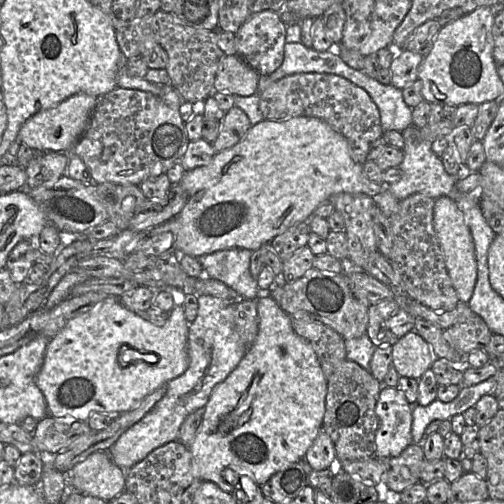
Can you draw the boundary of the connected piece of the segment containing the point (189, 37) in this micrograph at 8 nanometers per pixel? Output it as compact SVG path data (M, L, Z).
M157 12L136 18L127 26L115 29L115 36L121 53L127 58L140 56L146 42L157 42L168 54L166 67L170 85L183 101L193 104L194 114L201 112L201 104L212 95L215 77L225 54L217 43L217 29L197 29L184 23L174 12Z

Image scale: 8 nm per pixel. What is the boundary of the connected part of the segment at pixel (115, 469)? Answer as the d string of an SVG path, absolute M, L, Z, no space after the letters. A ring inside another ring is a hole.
M108 450L91 453L64 473L66 485L72 486L74 492L110 501L125 491L125 471L113 461Z

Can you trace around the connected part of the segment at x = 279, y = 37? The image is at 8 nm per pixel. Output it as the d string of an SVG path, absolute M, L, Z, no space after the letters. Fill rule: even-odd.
M278 12L253 14L235 34L236 55L260 76L273 73L284 59L286 28Z

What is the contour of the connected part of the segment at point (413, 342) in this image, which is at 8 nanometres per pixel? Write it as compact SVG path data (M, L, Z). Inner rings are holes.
M415 331L392 345L392 366L401 377L421 378L436 359L432 347Z

